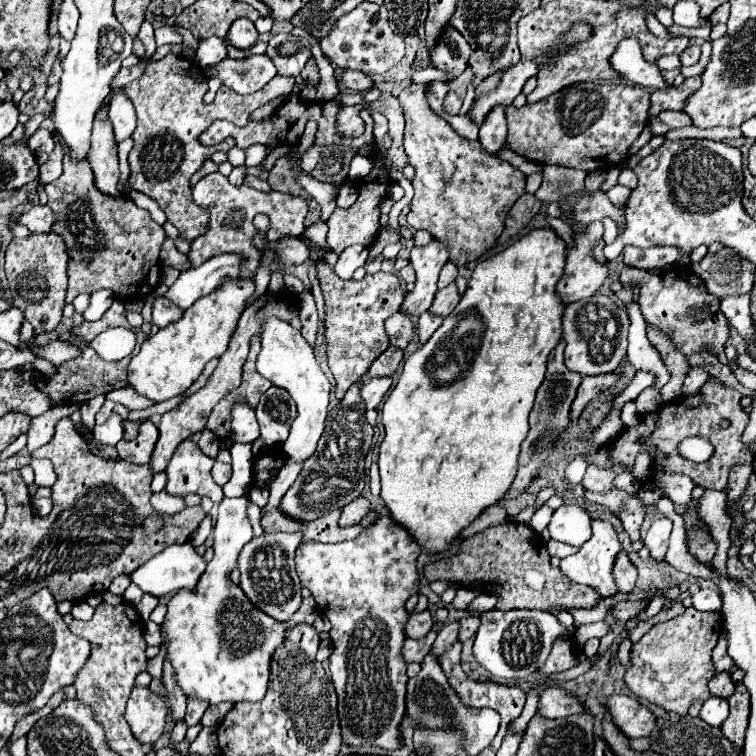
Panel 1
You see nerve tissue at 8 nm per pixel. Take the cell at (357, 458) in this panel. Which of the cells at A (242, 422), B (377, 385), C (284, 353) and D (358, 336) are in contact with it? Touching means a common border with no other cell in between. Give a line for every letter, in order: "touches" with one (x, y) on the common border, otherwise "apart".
A: apart
B: touches (360, 395)
C: touches (318, 439)
D: touches (349, 388)

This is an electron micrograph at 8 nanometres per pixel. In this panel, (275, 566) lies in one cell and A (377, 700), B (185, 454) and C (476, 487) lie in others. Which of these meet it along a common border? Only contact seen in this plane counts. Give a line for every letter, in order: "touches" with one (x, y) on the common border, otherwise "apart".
A: touches (295, 566)
B: apart
C: apart

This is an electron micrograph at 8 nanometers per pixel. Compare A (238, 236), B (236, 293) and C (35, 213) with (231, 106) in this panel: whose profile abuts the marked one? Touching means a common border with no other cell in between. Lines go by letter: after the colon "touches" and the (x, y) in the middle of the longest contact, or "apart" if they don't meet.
A: touches (206, 212)
B: apart
C: apart

